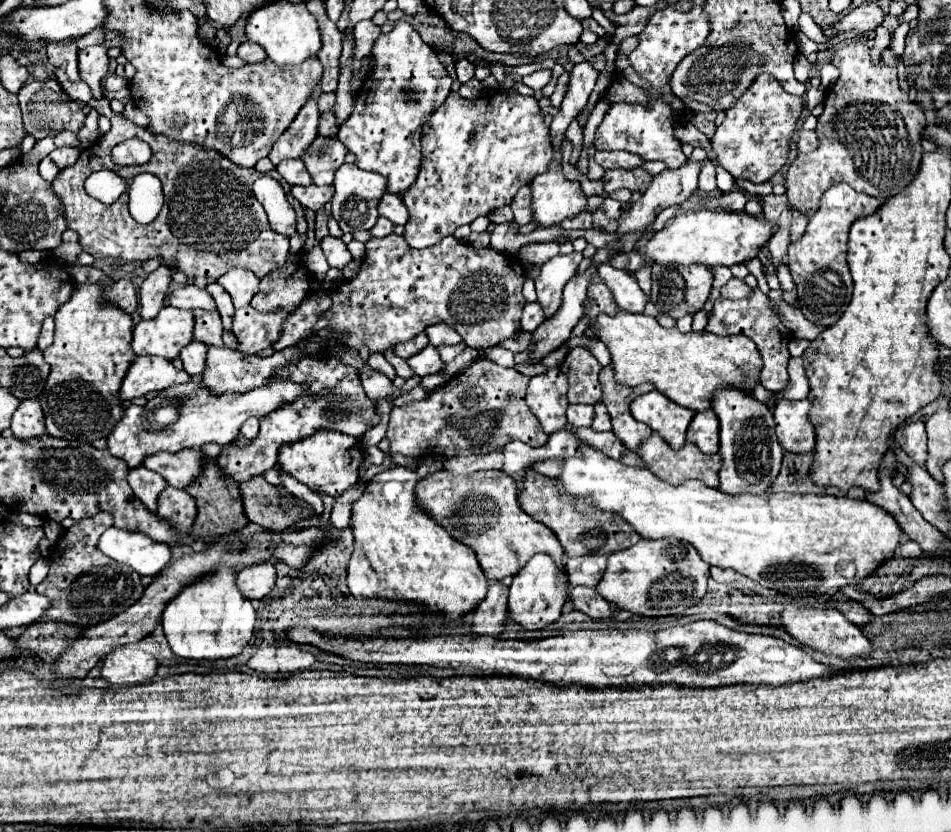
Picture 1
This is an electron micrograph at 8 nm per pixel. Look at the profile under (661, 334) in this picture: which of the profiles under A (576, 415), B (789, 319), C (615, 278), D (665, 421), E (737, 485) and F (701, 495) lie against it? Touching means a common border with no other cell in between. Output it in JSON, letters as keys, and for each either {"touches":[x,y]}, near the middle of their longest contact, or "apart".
{"A":"apart","B":"apart","C":{"touches":[630,312]},"D":{"touches":[675,401]},"E":{"touches":[728,387]},"F":"apart"}

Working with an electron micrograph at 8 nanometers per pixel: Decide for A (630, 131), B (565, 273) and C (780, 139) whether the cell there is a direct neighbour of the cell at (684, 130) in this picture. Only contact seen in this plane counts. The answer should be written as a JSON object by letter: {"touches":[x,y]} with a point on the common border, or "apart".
{"A":{"touches":[675,135]},"B":"apart","C":{"touches":[712,149]}}

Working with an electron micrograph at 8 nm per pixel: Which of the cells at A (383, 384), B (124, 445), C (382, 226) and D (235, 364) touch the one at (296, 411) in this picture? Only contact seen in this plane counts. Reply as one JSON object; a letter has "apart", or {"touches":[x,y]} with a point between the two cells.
{"A":{"touches":[364,389]},"B":{"touches":[287,401]},"C":"apart","D":{"touches":[291,363]}}

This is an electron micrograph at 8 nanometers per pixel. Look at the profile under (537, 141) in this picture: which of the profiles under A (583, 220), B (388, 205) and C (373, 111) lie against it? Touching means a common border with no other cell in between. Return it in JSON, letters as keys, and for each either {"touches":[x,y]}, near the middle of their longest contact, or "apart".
{"A":"apart","B":{"touches":[406,208]},"C":{"touches":[421,145]}}

